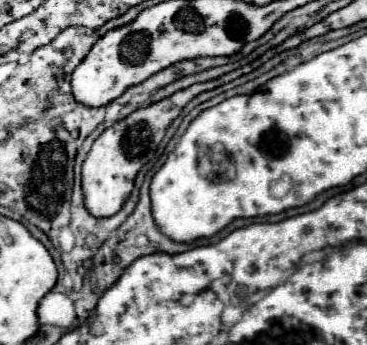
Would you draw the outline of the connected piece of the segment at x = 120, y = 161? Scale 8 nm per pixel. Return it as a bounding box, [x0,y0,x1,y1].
[81,68,245,218]

